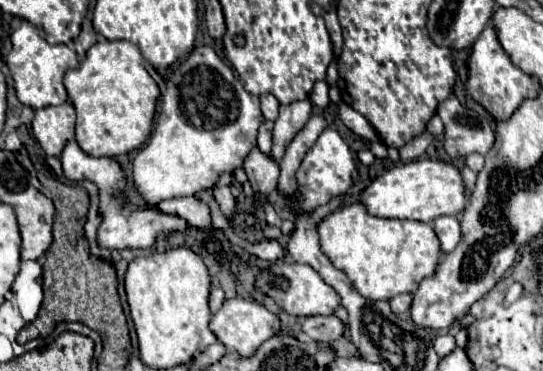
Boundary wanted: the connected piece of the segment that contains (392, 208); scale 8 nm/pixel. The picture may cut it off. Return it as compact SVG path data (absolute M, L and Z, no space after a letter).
M418 158L406 164L396 164L380 178L376 178L362 192L362 204L368 208L370 214L380 218L406 218L430 224L438 216L460 214L468 204L468 196L462 174L454 164L442 160Z

